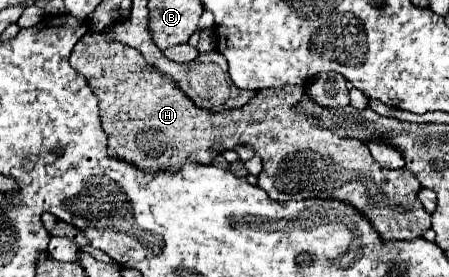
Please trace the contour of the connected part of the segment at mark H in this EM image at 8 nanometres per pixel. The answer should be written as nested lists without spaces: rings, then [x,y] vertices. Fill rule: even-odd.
[[[85,33],[77,41],[69,63],[85,75],[91,91],[99,99],[101,127],[109,137],[109,157],[127,161],[149,173],[177,173],[185,163],[209,165],[215,155],[235,151],[237,145],[249,145],[263,164],[257,186],[273,201],[313,197],[343,201],[367,217],[379,237],[387,241],[421,237],[431,227],[431,215],[417,199],[419,183],[413,173],[377,167],[367,145],[333,135],[293,111],[305,93],[303,87],[263,89],[241,109],[213,113],[195,107],[165,75],[149,67],[137,49],[107,41],[103,33]]]

